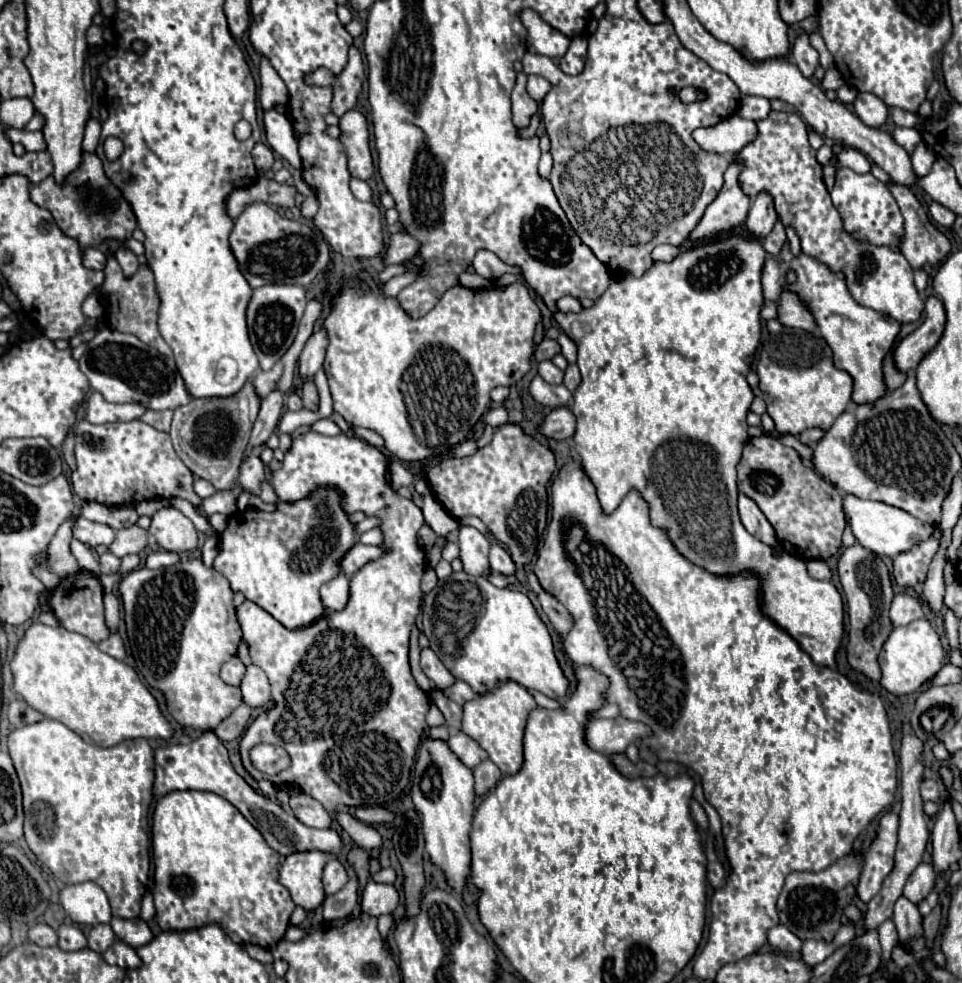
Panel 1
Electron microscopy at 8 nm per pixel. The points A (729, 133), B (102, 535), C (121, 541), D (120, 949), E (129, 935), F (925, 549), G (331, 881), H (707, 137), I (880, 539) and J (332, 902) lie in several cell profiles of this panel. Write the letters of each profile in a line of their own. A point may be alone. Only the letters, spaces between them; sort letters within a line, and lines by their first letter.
A H
B
C
D
E
F
G
I
J

